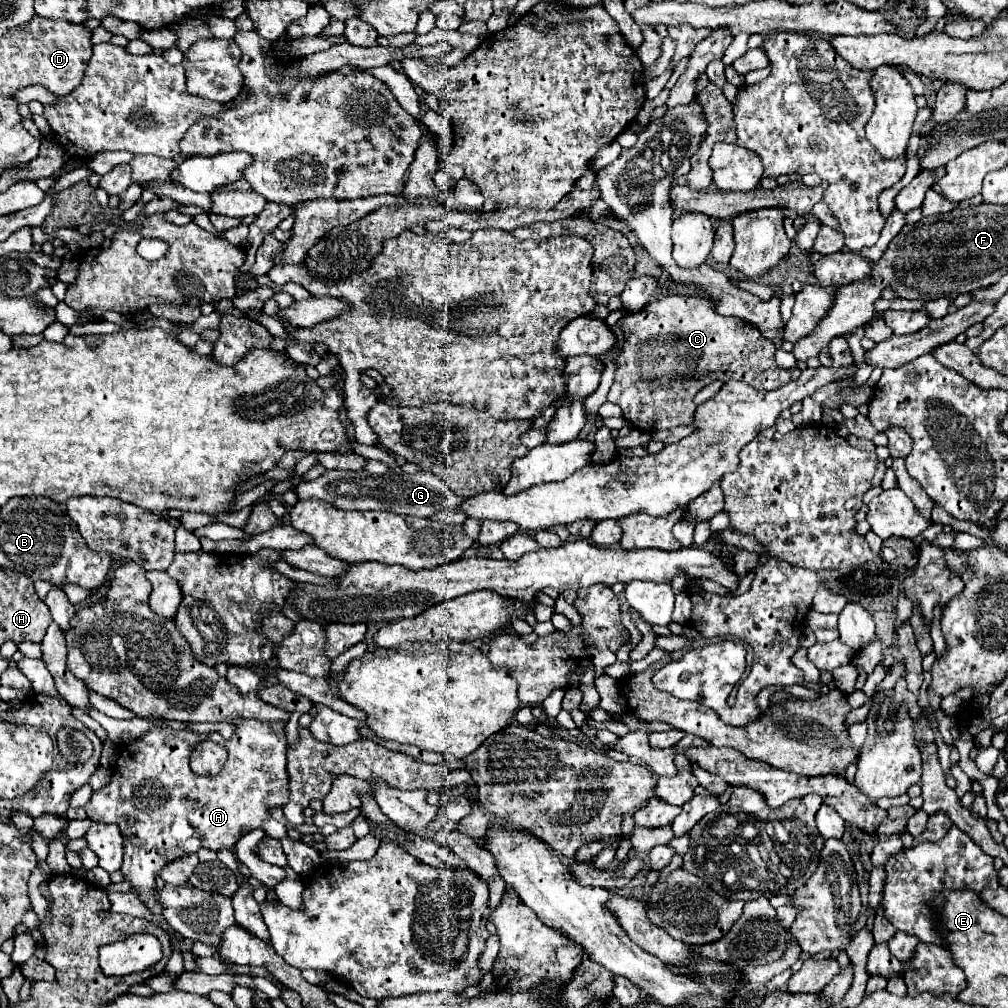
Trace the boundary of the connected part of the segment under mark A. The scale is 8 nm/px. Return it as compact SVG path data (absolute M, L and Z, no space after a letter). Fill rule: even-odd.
M242 720L242 722L238 722L238 730L234 732L234 736L232 736L230 740L224 740L224 738L222 738L220 734L216 734L216 732L210 734L208 738L210 738L212 742L216 742L216 744L220 744L220 746L224 746L224 748L228 750L228 762L226 762L226 766L222 768L222 772L220 772L218 776L196 776L196 774L190 770L190 754L192 754L192 748L194 748L196 742L200 742L200 740L204 740L204 738L200 738L198 734L186 732L186 730L182 730L182 732L174 732L174 730L150 728L144 736L132 740L128 746L120 746L120 748L118 748L118 758L116 758L116 764L114 764L114 770L112 770L112 780L110 780L110 784L104 786L102 790L94 792L92 798L90 798L90 802L84 806L84 810L86 810L88 818L94 820L94 822L116 824L116 826L120 828L120 834L122 834L122 838L124 838L124 864L122 864L122 874L124 874L126 880L132 884L134 894L136 894L136 896L138 896L138 898L140 898L152 912L156 912L156 914L162 912L160 904L156 902L156 890L154 890L154 888L156 888L154 878L158 876L160 868L164 868L164 866L166 866L168 862L172 862L174 858L180 858L180 856L186 856L186 854L196 852L198 848L220 850L222 846L226 846L226 848L234 846L234 844L238 842L238 836L240 836L242 826L260 828L262 822L270 818L270 812L268 812L268 810L270 810L272 806L284 806L284 804L288 802L288 796L290 796L290 794L288 794L288 772L286 772L286 730L284 730L284 728L286 728L286 724L282 724L282 722L274 722L274 724L270 724L270 722L258 722L258 720Z

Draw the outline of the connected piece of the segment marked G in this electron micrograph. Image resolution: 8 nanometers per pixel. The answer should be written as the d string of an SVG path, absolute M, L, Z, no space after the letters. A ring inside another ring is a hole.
M330 470L312 482L298 484L296 494L302 500L304 498L326 500L338 506L340 510L384 510L418 518L430 518L432 514L442 510L456 510L462 502L466 502L464 496L454 494L448 488L448 484L442 482L438 476L428 472L406 474L402 470L392 470L384 476L372 476L364 470Z

